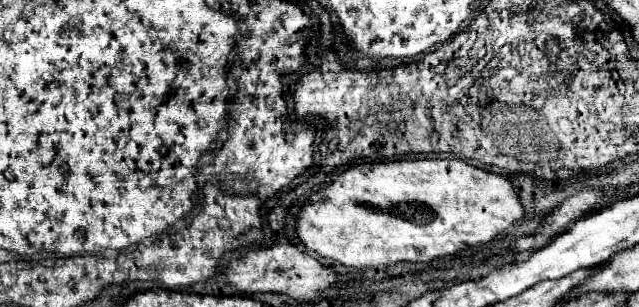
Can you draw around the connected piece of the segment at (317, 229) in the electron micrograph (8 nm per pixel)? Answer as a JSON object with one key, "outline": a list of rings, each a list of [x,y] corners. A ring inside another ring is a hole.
{"outline":[[[405,159],[351,165],[339,173],[333,183],[319,190],[319,199],[301,207],[295,215],[295,233],[309,253],[363,269],[401,261],[427,263],[467,245],[487,243],[523,217],[523,207],[507,177],[469,165],[463,159]]]}

